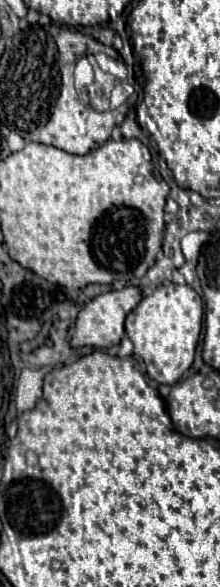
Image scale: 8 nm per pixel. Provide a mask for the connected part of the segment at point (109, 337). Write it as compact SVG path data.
M125 286L123 290L111 290L111 292L95 296L89 304L85 304L85 308L79 312L79 316L75 320L71 348L81 348L81 346L111 348L111 346L117 346L121 342L121 338L125 336L125 328L123 328L125 316L141 302L141 298L143 298L143 294L137 286Z

